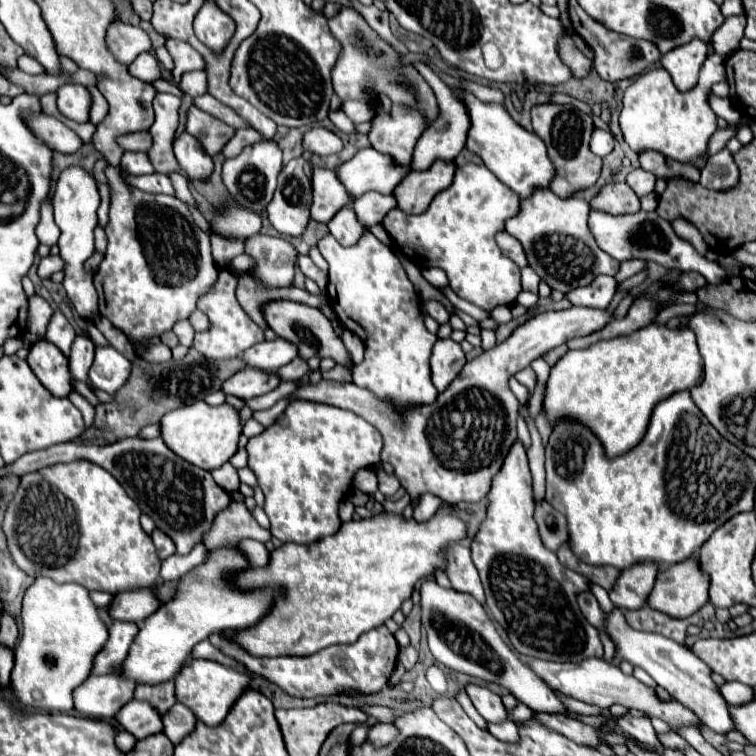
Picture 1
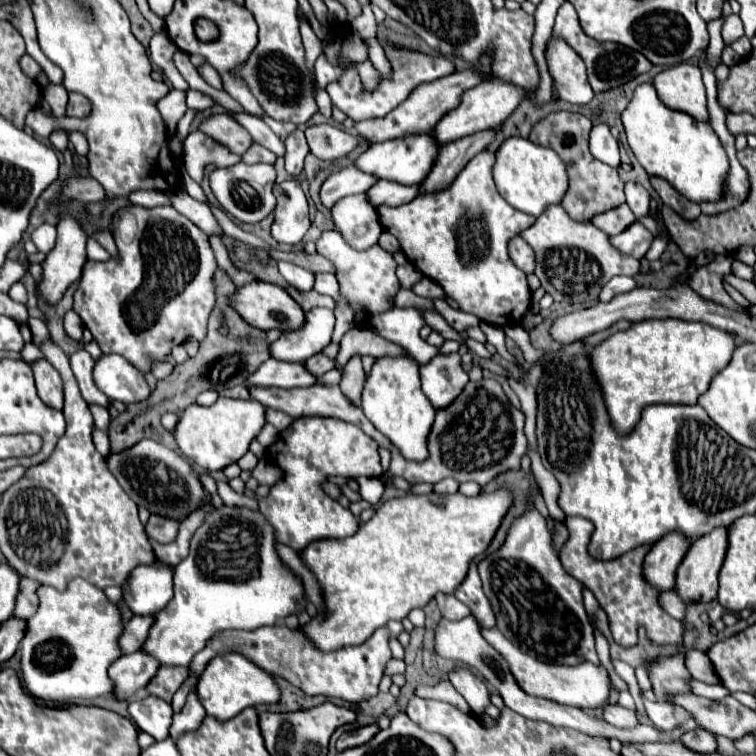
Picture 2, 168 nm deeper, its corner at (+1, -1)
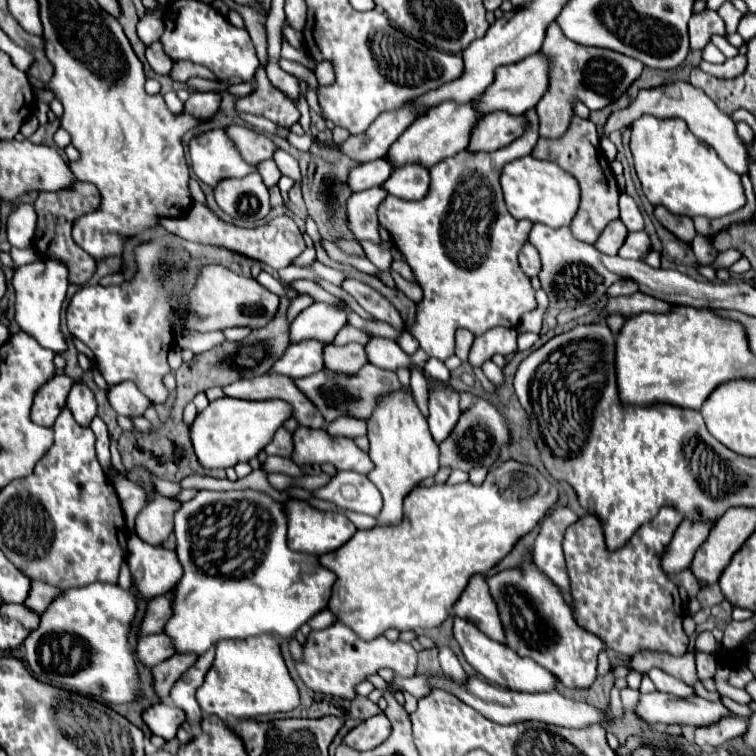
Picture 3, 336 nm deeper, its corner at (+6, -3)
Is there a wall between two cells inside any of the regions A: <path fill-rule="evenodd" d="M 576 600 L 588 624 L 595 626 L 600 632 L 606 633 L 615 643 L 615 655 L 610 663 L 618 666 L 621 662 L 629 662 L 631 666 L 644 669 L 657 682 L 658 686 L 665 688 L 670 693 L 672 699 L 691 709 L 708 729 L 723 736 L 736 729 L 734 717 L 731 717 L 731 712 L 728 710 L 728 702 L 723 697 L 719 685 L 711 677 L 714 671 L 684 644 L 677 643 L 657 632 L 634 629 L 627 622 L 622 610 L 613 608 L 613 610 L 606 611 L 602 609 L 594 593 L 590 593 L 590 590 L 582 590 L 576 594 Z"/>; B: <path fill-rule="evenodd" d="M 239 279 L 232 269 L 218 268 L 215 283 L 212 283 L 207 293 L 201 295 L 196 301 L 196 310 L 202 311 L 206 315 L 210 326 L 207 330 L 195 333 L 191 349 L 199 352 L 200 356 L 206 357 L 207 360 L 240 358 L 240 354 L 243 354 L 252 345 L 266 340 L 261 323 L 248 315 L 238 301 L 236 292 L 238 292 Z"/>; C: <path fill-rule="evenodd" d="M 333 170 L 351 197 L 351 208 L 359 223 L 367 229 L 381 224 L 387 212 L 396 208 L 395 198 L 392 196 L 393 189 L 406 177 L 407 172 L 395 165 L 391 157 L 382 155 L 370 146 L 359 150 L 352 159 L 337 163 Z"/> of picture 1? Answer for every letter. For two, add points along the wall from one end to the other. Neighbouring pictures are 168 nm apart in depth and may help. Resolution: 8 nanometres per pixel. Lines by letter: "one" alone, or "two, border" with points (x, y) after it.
A: one
B: one
C: two, border (391, 195), (367, 191), (351, 202)

